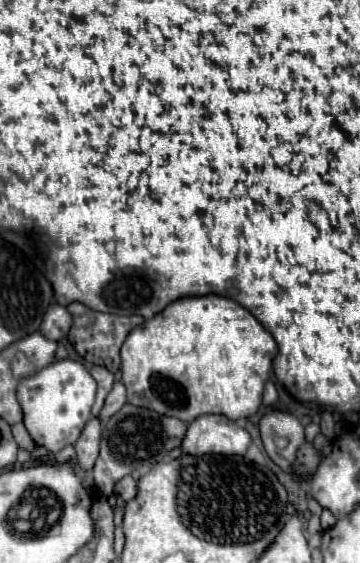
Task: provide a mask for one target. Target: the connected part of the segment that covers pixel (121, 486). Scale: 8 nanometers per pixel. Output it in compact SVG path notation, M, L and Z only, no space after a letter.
M129 475L129 477L123 477L121 481L117 481L115 485L115 495L121 497L121 501L131 501L137 493L137 483L135 479Z

